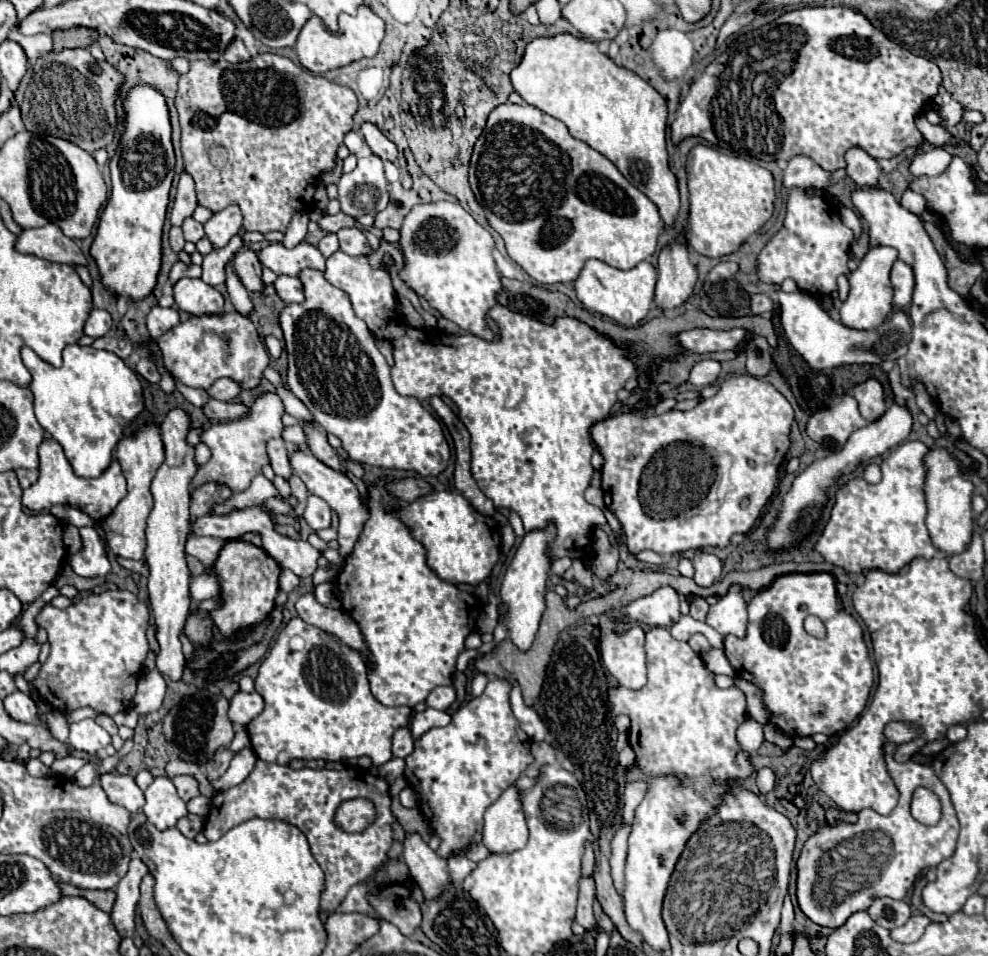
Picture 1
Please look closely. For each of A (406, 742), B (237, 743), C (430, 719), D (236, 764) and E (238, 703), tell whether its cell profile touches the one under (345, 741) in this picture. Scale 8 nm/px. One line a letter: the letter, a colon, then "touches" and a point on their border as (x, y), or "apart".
A: touches (392, 737)
B: touches (248, 736)
C: touches (411, 718)
D: touches (254, 752)
E: touches (263, 707)

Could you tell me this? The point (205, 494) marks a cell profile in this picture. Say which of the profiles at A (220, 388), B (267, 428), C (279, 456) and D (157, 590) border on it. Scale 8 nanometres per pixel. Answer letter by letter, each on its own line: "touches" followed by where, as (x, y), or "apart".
A: apart
B: touches (217, 482)
C: apart
D: touches (189, 512)

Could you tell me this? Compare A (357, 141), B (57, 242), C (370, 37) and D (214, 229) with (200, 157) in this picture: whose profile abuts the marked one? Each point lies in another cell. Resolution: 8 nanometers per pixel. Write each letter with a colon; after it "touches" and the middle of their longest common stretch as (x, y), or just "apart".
A: touches (344, 135)
B: apart
C: touches (308, 70)
D: touches (238, 207)

